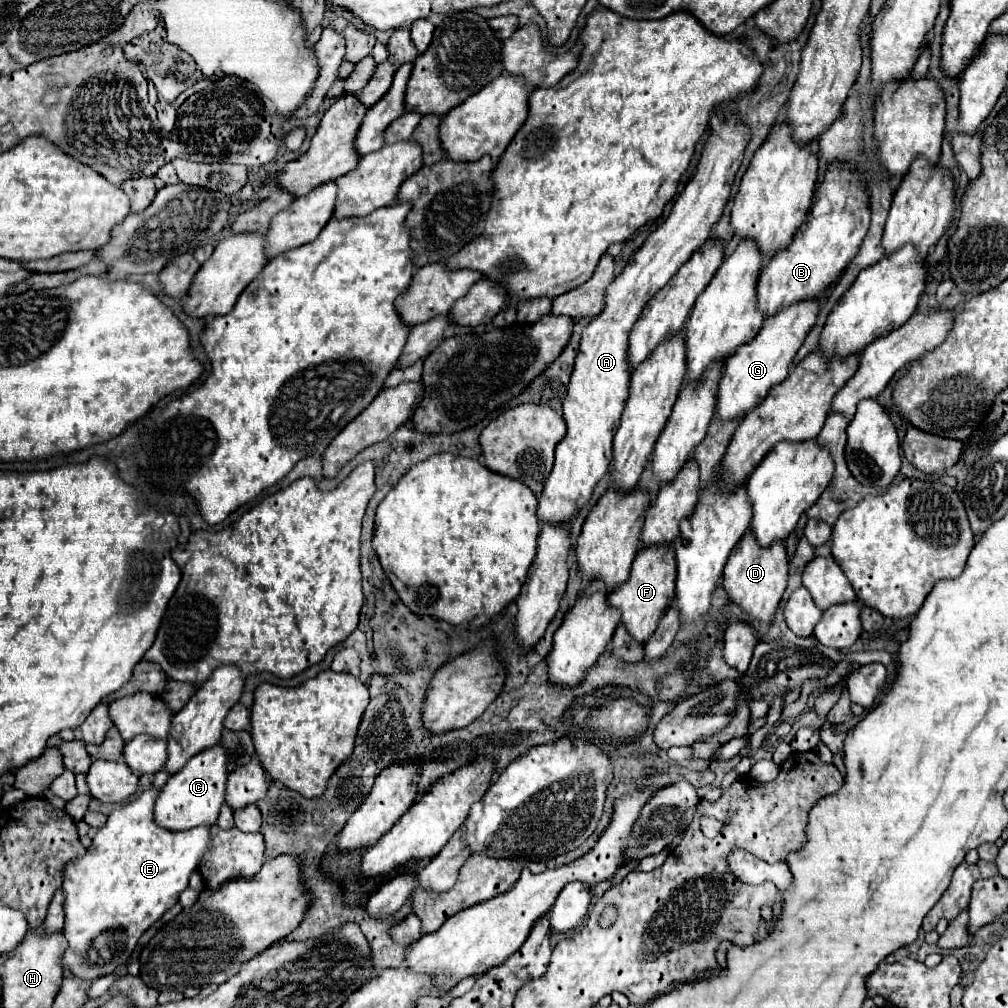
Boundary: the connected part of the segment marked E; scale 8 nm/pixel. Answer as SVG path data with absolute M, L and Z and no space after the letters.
M157 789L143 791L137 799L129 801L123 807L117 807L107 825L97 831L93 837L87 855L71 861L63 869L63 909L65 909L65 927L63 935L67 939L67 949L61 957L63 971L75 975L83 981L93 981L103 975L115 973L137 947L139 937L177 901L181 891L187 887L189 875L197 869L205 849L209 847L209 827L201 825L189 831L167 831L155 825L153 805L157 799Z

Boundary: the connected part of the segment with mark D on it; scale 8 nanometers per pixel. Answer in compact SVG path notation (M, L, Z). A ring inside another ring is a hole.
M749 529L741 537L737 549L733 549L733 553L725 563L723 585L725 585L727 597L731 601L737 601L747 615L751 615L753 619L771 623L777 611L777 605L781 601L781 595L787 587L787 575L789 575L789 557L783 541L777 541L775 545L769 545L769 547L761 547L753 531Z

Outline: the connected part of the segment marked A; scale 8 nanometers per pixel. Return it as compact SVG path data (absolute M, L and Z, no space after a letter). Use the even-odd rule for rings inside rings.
M735 115L731 119L711 121L711 135L703 145L701 159L679 199L675 201L671 215L661 227L649 233L645 243L631 255L623 273L615 277L605 291L605 309L583 329L567 397L563 401L567 435L555 449L555 465L539 497L537 515L541 525L557 525L573 519L589 501L597 481L607 473L611 463L613 435L619 425L623 405L629 397L629 333L647 301L661 287L665 287L679 267L689 261L691 253L703 247L711 237L711 229L723 215L725 203L731 195L731 185L743 161L749 139L749 127Z

